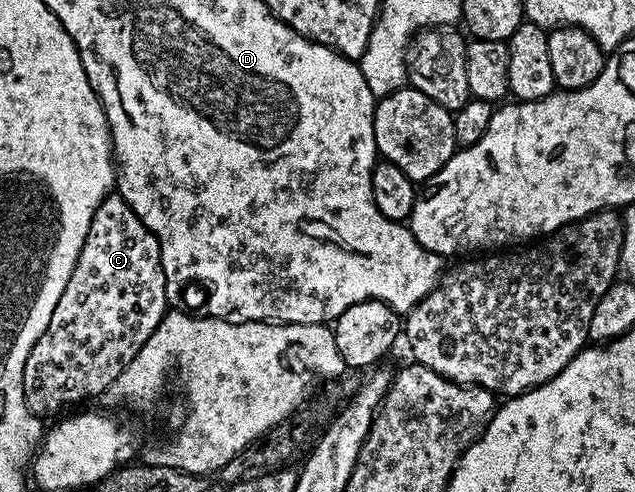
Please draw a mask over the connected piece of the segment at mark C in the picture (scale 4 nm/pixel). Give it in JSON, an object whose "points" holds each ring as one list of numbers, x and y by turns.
{"points":[[112,192,93,212,73,276,69,276,61,300,50,307,51,319,43,335,30,343,31,351,22,370,27,406,34,414,46,418,87,398,104,395,168,310,157,236,141,224,118,192]]}

